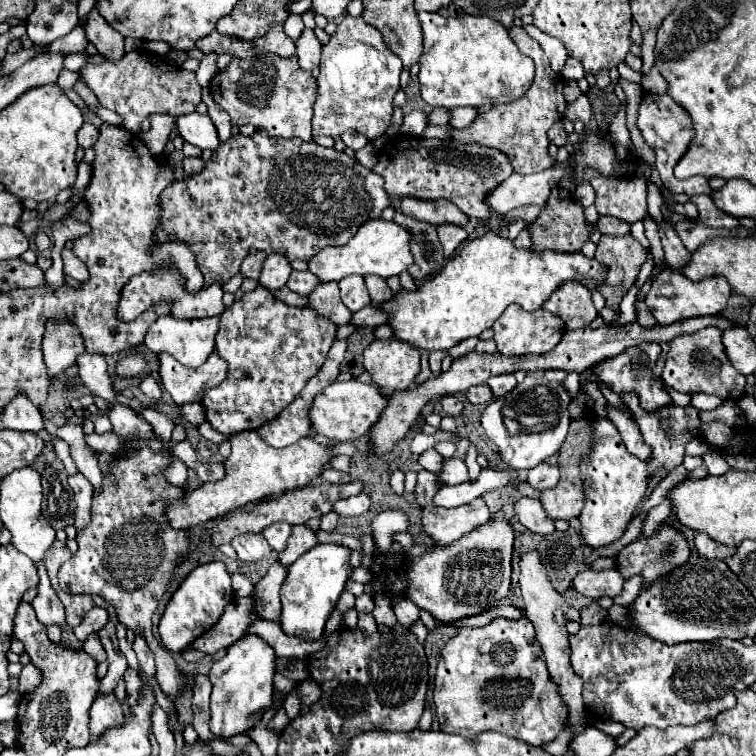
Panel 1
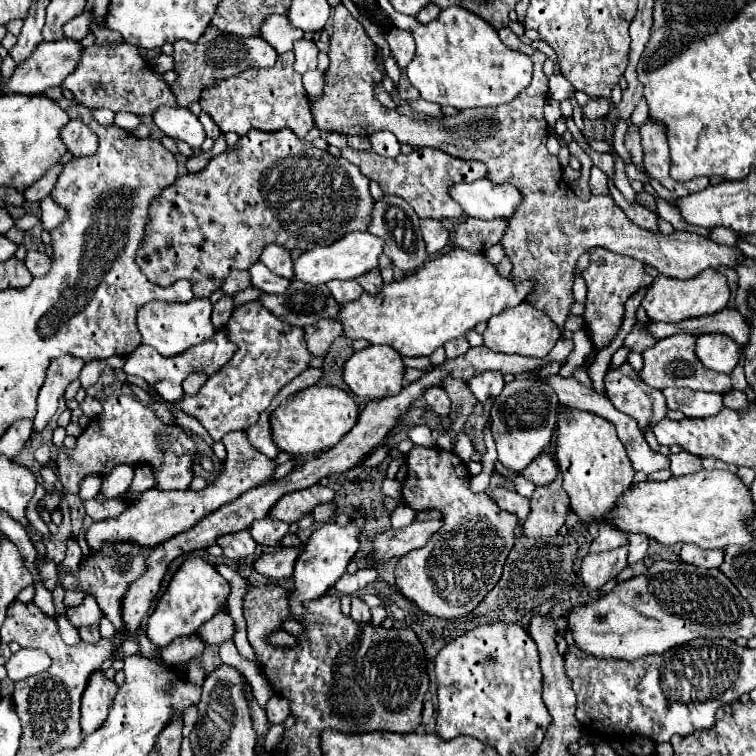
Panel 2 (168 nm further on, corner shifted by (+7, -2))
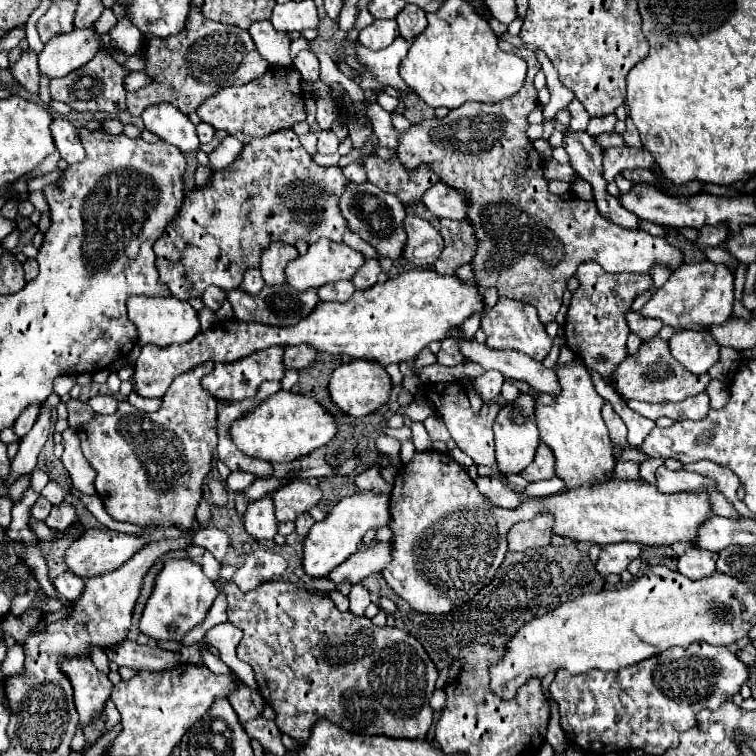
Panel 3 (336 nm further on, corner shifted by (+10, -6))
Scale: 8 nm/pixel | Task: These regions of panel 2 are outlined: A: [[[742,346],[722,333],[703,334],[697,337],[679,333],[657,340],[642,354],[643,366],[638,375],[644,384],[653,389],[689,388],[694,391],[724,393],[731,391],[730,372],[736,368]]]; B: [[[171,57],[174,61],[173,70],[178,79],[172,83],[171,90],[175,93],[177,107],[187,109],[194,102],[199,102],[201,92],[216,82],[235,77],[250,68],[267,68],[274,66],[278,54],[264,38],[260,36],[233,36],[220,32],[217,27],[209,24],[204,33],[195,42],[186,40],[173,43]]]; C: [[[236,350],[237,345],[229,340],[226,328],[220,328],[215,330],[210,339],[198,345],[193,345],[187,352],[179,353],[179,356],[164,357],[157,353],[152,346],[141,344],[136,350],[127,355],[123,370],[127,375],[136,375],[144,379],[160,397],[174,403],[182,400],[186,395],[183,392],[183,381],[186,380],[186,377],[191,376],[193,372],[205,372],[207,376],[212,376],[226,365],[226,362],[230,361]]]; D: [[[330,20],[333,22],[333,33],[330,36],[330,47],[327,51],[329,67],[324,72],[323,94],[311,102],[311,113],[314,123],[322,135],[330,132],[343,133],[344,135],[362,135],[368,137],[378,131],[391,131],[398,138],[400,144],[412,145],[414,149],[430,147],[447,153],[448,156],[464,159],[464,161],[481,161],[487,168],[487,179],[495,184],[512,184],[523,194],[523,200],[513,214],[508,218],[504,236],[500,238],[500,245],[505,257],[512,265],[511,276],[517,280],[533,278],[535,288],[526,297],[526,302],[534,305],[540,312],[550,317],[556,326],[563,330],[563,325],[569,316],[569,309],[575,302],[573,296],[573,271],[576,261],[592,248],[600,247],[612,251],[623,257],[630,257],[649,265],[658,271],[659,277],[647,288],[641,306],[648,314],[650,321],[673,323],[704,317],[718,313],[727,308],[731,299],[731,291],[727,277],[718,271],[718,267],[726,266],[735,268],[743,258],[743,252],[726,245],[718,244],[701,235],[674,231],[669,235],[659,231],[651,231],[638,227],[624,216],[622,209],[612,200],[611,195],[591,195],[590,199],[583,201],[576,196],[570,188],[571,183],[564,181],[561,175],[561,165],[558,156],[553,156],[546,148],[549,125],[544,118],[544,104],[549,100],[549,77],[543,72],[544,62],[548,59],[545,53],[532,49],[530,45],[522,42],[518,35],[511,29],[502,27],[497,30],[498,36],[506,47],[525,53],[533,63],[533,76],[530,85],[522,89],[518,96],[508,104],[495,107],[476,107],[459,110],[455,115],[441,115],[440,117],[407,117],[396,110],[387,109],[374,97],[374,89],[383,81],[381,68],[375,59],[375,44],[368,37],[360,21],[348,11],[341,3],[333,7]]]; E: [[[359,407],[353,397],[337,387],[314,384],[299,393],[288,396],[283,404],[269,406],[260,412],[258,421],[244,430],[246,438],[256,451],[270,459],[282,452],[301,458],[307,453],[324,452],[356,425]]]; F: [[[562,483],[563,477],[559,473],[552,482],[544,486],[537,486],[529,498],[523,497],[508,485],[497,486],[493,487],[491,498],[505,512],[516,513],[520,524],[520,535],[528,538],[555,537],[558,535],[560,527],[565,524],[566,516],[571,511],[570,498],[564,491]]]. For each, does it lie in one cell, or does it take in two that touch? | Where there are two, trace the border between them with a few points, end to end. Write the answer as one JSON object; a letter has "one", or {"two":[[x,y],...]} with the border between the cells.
{"A":{"two":[[696,337],[694,352],[701,364],[706,368],[729,374]]},"B":"one","C":"one","D":{"two":[[716,270],[708,267],[690,278],[659,275]]},"E":{"two":[[273,407],[268,419],[269,433],[271,440],[280,452]]},"F":{"two":[[529,498],[529,510],[520,525]]}}

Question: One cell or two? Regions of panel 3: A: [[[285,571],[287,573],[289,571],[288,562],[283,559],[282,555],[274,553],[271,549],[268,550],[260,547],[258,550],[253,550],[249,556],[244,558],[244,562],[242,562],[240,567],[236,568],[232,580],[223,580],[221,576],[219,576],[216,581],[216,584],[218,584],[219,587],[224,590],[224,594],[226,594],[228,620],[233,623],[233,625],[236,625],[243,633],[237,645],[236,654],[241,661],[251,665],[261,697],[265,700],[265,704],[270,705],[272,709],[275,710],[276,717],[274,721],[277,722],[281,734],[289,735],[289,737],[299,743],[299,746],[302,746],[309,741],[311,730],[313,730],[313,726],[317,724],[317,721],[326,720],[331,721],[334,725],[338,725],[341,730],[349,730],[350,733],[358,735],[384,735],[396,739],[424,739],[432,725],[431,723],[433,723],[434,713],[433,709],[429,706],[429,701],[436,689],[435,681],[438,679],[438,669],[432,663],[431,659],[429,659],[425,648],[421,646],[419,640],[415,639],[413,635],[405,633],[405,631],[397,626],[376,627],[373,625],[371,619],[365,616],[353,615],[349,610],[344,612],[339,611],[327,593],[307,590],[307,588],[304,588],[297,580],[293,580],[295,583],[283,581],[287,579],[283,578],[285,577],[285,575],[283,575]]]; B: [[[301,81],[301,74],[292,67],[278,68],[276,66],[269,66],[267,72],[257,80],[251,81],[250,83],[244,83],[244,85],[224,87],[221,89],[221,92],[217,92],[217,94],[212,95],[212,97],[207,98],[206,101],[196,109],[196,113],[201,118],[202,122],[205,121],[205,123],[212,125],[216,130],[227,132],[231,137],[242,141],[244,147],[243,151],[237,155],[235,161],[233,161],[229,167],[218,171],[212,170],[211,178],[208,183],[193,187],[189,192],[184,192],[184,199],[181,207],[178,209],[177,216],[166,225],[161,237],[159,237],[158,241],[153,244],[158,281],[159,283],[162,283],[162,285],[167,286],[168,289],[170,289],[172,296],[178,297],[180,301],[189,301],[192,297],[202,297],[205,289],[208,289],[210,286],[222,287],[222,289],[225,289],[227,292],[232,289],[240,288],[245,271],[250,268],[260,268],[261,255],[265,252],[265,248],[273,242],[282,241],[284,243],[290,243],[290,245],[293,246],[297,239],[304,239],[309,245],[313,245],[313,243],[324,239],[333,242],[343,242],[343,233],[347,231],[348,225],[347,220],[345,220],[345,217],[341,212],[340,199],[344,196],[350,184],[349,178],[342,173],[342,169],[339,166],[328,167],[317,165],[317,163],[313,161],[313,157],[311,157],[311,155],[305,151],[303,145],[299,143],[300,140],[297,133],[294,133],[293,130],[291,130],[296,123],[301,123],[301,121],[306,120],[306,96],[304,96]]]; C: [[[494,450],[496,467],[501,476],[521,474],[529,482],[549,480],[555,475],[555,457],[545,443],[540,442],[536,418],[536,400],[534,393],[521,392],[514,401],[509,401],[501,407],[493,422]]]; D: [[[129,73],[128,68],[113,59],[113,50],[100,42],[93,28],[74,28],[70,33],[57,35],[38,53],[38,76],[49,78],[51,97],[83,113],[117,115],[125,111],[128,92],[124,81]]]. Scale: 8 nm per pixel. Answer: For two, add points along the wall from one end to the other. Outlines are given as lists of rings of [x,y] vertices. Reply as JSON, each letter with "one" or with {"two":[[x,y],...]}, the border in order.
{"A":{"two":[[282,578],[266,580],[247,591],[239,588],[232,579]]},"B":{"two":[[290,128],[281,128],[266,136],[253,138],[244,144]]},"C":{"two":[[540,442],[534,457],[521,473]]},"D":{"two":[[100,42],[97,50],[87,62],[65,76],[50,80]]}}

